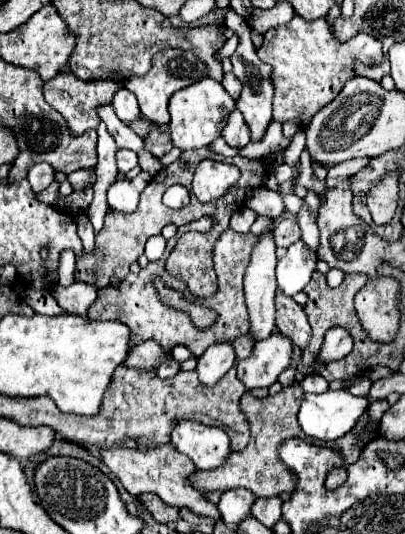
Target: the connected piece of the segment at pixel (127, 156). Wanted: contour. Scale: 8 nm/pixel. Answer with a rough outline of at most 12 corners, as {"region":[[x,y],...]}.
{"region":[[117,150],[117,168],[127,174],[139,164],[131,150]]}

